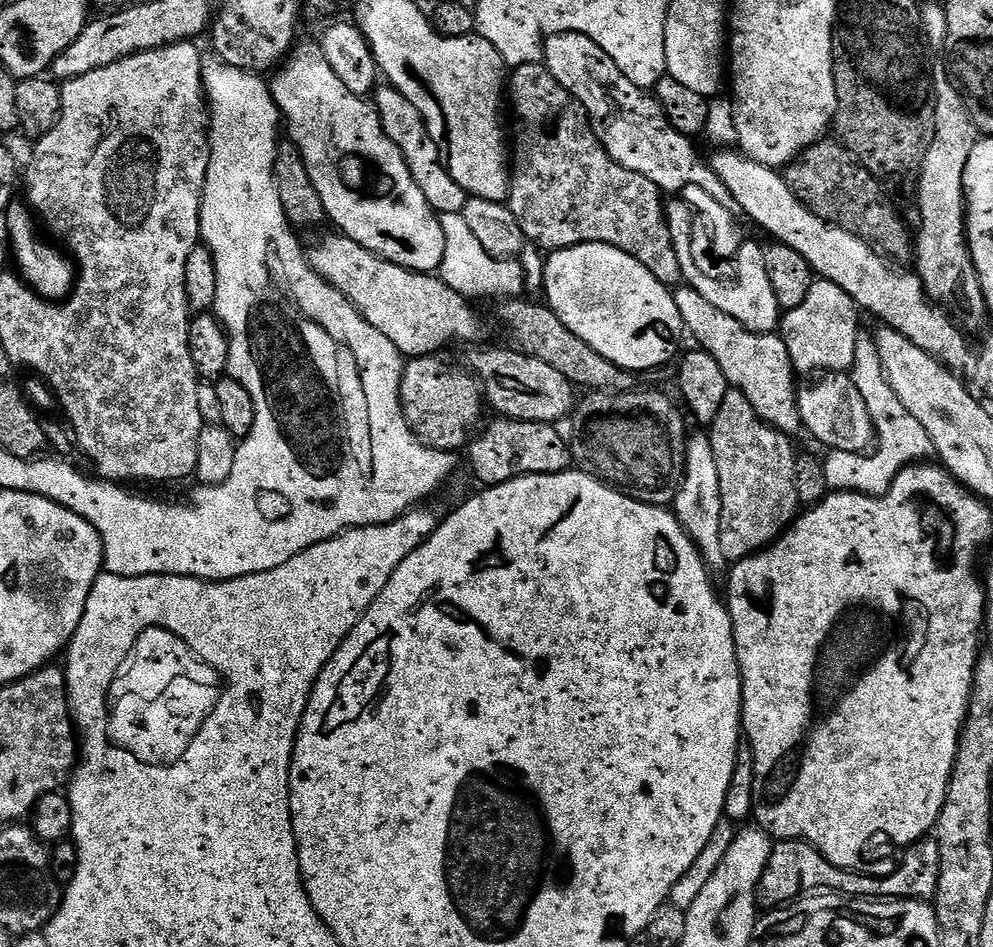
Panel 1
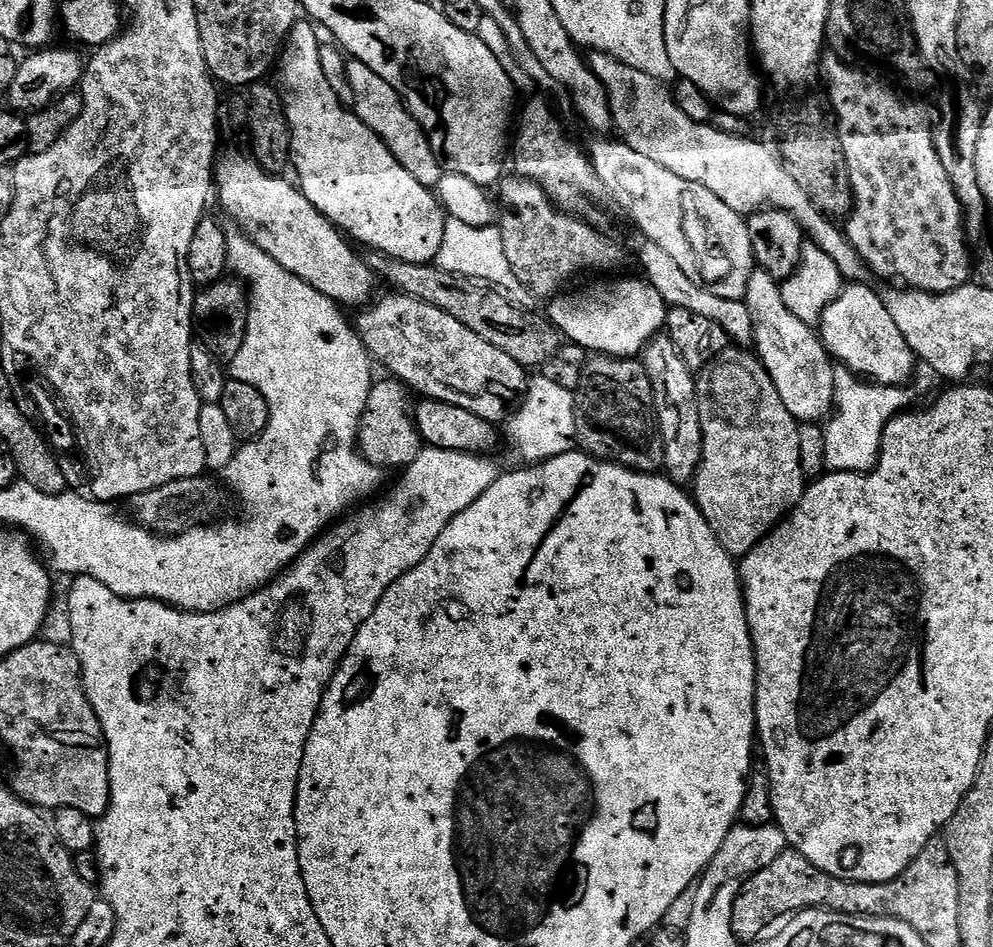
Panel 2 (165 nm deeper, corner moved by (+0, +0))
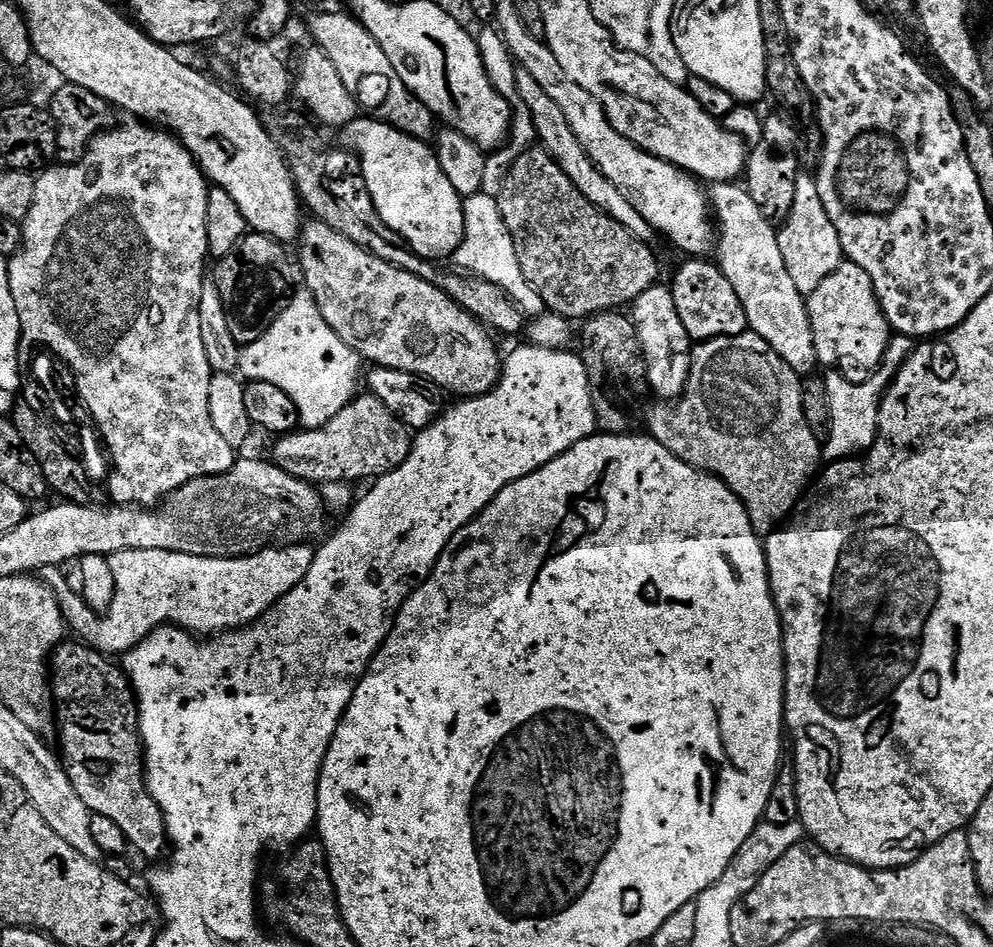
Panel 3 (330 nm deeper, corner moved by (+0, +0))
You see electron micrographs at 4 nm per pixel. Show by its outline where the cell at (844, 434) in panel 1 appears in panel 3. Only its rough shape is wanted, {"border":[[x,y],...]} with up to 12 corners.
{"border":[[712,184],[715,259],[749,329],[818,361],[805,293],[747,187]]}

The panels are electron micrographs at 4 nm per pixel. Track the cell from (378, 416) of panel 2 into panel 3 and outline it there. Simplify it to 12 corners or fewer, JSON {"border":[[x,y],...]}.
{"border":[[357,395],[321,428],[284,434],[271,459],[313,486],[375,481],[413,433]]}

